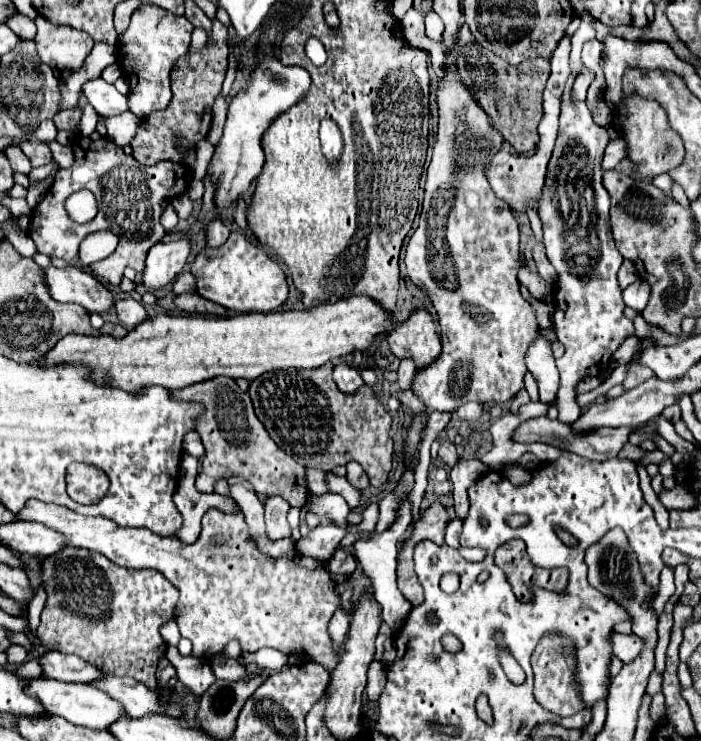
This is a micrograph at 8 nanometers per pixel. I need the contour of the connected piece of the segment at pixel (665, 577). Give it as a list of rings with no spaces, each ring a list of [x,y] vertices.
[[[665,566],[661,570],[661,576],[659,576],[659,592],[657,592],[657,598],[655,598],[655,612],[659,614],[665,606],[665,602],[669,600],[669,596],[675,592],[675,584],[673,584],[673,568]]]

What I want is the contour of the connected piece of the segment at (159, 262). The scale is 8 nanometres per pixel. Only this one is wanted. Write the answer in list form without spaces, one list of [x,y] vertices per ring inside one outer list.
[[[187,238],[153,246],[145,262],[143,284],[153,290],[171,284],[177,278],[177,274],[181,274],[189,254],[191,254],[191,240]]]

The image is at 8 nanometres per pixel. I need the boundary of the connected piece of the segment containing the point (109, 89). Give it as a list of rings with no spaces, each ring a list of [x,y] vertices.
[[[101,78],[85,82],[81,92],[99,116],[117,116],[129,108],[127,96],[117,92],[117,88],[113,84],[107,84]]]

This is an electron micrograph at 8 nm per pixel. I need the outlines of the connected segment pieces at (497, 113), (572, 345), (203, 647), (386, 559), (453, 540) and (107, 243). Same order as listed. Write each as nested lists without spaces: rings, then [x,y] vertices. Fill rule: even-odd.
[[[461,28],[457,48],[461,50],[457,52],[459,78],[463,78],[461,82],[469,86],[473,98],[487,112],[491,126],[503,136],[505,144],[511,144],[519,154],[535,148],[539,142],[537,124],[541,120],[541,96],[545,90],[545,82],[551,74],[549,62],[543,58],[533,58],[519,64],[517,68],[509,66],[505,60],[497,58],[495,54],[483,52],[481,46],[475,42],[475,38],[469,36],[467,28]]]
[[[583,14],[581,26],[571,38],[571,76],[561,96],[561,122],[555,140],[553,156],[547,166],[543,194],[539,198],[537,214],[543,222],[543,242],[547,256],[557,270],[557,286],[553,294],[555,314],[553,328],[557,340],[565,346],[565,354],[557,360],[561,374],[561,388],[557,394],[557,420],[573,424],[573,398],[577,384],[585,376],[597,376],[609,366],[611,354],[621,342],[635,334],[633,322],[623,314],[623,298],[617,284],[617,270],[623,262],[615,250],[615,242],[609,234],[609,194],[603,188],[601,160],[609,142],[607,130],[597,126],[585,102],[573,98],[573,82],[581,74],[581,48],[587,38],[595,36],[595,20]],[[583,258],[589,262],[583,262]]]
[[[39,500],[29,502],[17,516],[61,530],[71,546],[99,552],[117,566],[159,570],[181,592],[175,622],[181,636],[193,642],[195,658],[209,660],[229,640],[237,640],[243,652],[257,652],[265,646],[287,656],[303,652],[307,660],[319,662],[327,670],[333,670],[339,662],[339,656],[331,650],[327,624],[335,610],[349,608],[349,596],[341,586],[353,586],[353,580],[335,580],[325,560],[307,558],[299,552],[283,558],[265,556],[257,550],[242,512],[228,514],[210,508],[202,518],[201,536],[191,546],[179,542],[175,536],[159,536],[145,528],[121,528],[107,518],[81,516],[65,506],[43,504]],[[221,536],[231,542],[217,546],[217,554],[213,554],[209,542]]]
[[[405,500],[403,508],[401,508],[401,518],[397,518],[397,522],[389,530],[385,530],[383,534],[369,534],[369,538],[367,538],[367,534],[363,534],[363,538],[353,544],[355,558],[363,566],[363,572],[367,576],[367,580],[371,582],[373,596],[377,598],[377,602],[383,608],[383,620],[389,624],[391,634],[397,634],[397,630],[405,622],[409,610],[413,608],[413,606],[409,606],[409,602],[399,592],[399,588],[397,588],[397,574],[395,574],[395,568],[397,568],[397,562],[395,562],[395,556],[397,556],[397,538],[407,530],[409,522],[411,522],[411,502]]]
[[[461,520],[449,522],[447,532],[445,532],[445,544],[457,548],[457,546],[459,546],[459,534],[461,534]]]
[[[99,230],[93,232],[89,238],[85,238],[85,242],[81,242],[79,260],[81,264],[89,266],[93,262],[107,258],[115,248],[117,248],[117,236],[109,230]]]

